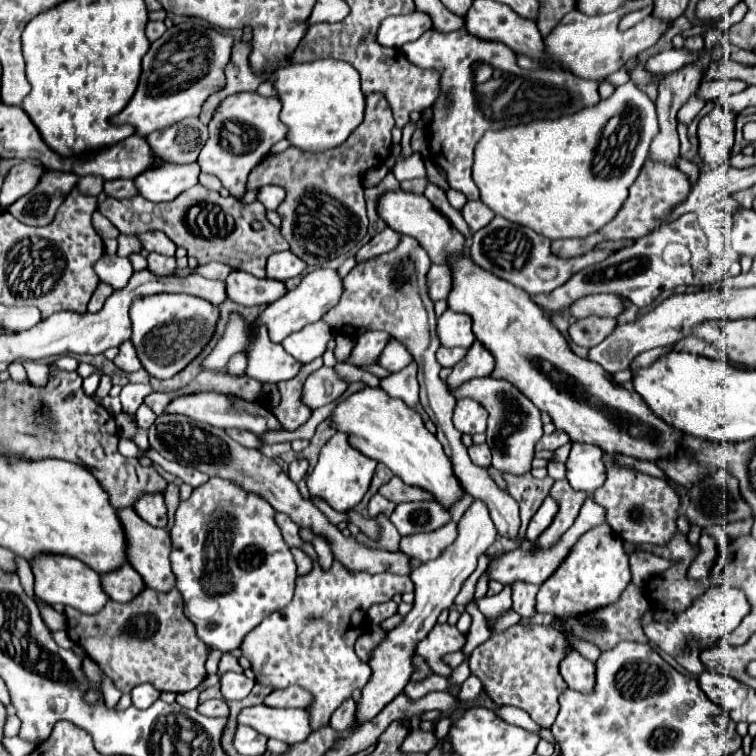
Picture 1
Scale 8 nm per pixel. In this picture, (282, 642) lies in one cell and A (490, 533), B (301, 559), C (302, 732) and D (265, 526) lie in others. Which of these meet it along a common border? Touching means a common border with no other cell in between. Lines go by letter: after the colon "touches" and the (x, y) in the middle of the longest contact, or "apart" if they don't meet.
A: touches (370, 677)
B: touches (308, 556)
C: touches (308, 719)
D: touches (272, 613)

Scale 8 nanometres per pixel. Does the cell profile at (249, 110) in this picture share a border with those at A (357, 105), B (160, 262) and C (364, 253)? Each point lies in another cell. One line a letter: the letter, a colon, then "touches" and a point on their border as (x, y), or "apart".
A: touches (281, 118)
B: apart
C: apart

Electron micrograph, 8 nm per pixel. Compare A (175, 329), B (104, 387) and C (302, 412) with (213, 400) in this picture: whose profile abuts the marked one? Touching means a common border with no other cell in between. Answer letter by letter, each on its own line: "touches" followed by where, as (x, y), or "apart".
A: apart
B: apart
C: touches (276, 418)

